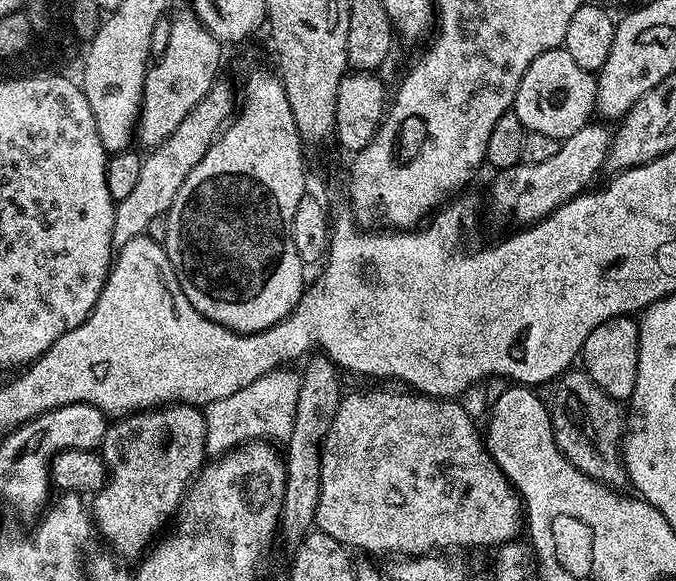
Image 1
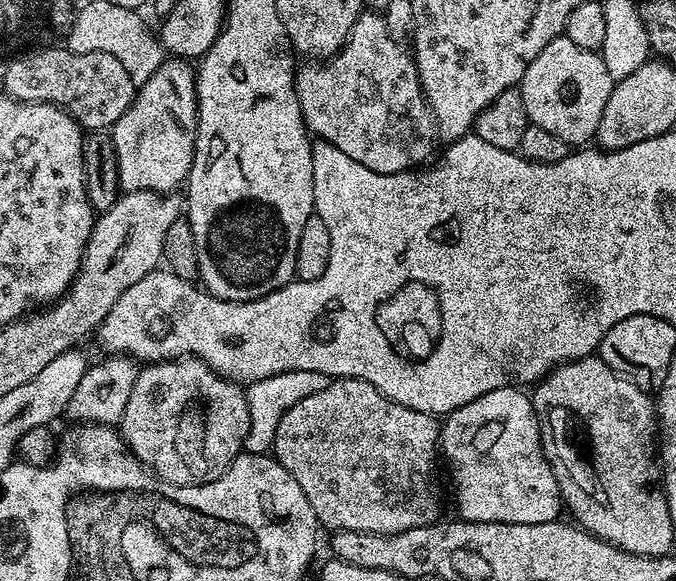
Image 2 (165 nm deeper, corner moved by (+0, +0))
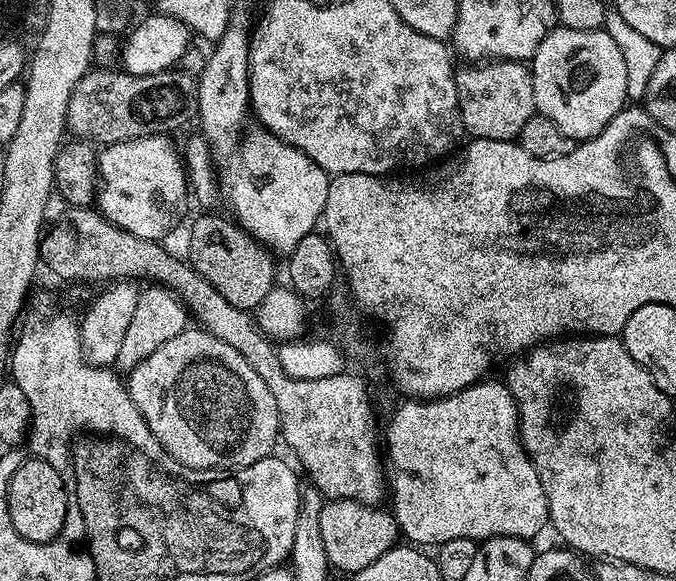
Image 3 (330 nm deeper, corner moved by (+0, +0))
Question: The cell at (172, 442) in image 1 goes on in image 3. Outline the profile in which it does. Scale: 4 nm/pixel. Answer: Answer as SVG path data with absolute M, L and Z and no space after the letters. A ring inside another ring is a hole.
M199 326L185 328L182 334L162 342L150 358L138 362L138 366L127 373L126 387L154 438L158 438L166 454L175 458L183 468L245 468L273 455L275 448L272 447L281 439L278 406L274 406L270 386L262 382L258 370L254 370L234 346L222 342L222 338L214 338L214 334Z

